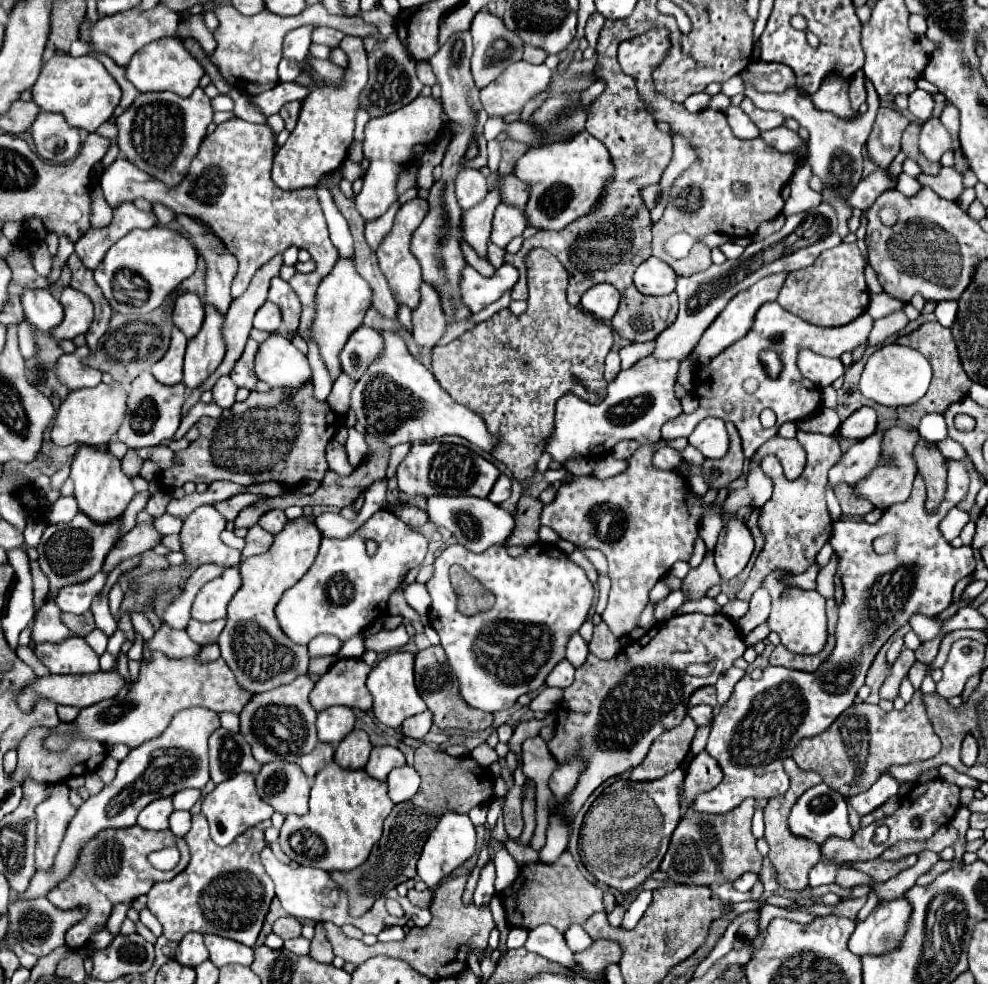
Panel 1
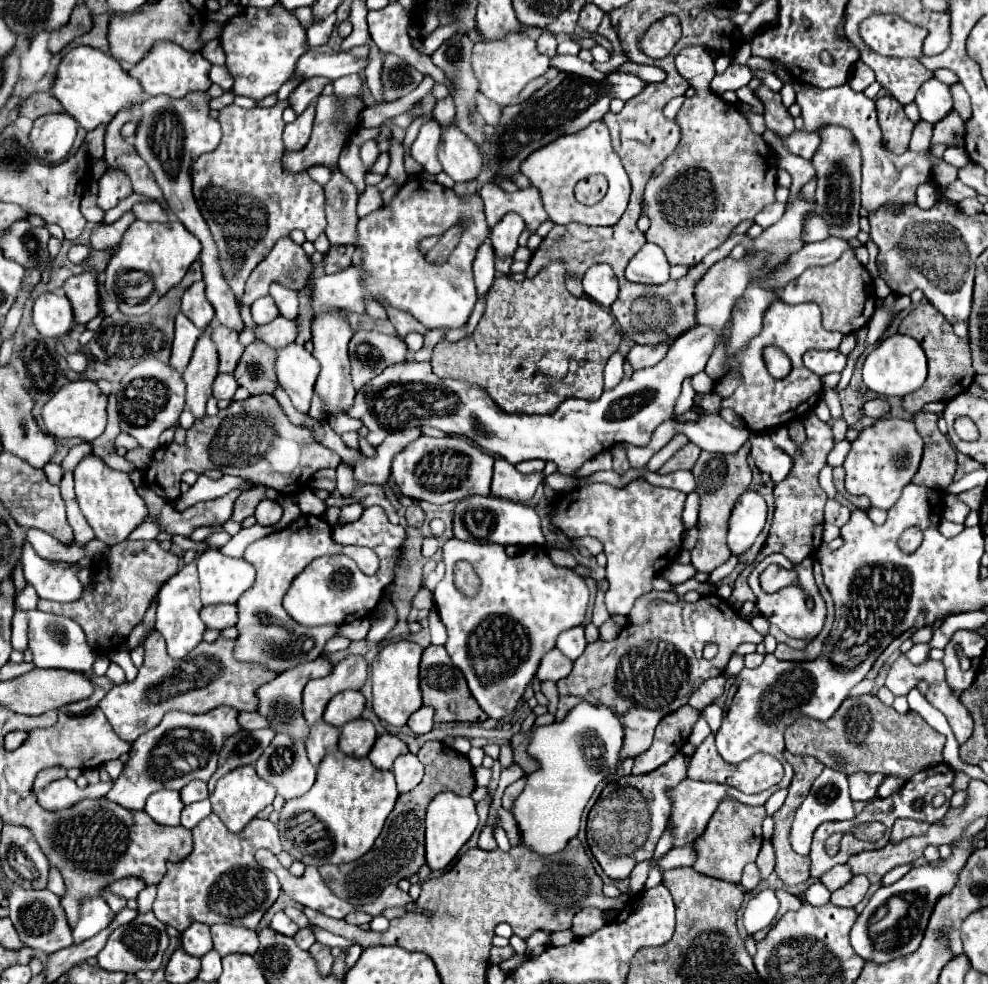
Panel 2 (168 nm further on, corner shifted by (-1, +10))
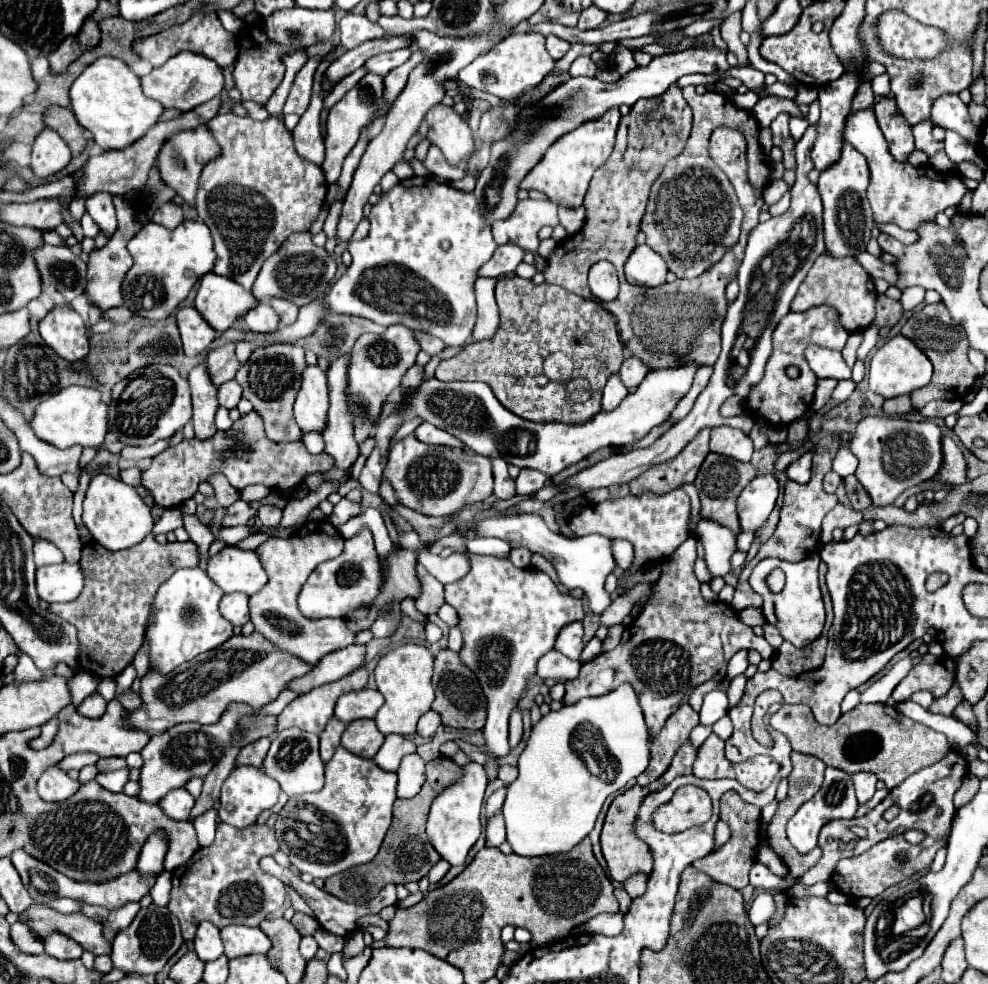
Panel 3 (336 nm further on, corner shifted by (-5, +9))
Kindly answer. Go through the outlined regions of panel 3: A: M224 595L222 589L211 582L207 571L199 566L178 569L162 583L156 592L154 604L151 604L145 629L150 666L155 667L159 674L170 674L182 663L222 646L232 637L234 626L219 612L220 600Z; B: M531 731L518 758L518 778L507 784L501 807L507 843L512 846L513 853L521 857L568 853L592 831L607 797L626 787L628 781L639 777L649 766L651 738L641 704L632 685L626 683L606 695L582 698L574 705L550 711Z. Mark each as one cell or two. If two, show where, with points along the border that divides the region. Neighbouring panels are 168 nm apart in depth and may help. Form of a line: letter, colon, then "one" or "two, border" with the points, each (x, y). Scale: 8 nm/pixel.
A: one
B: one

